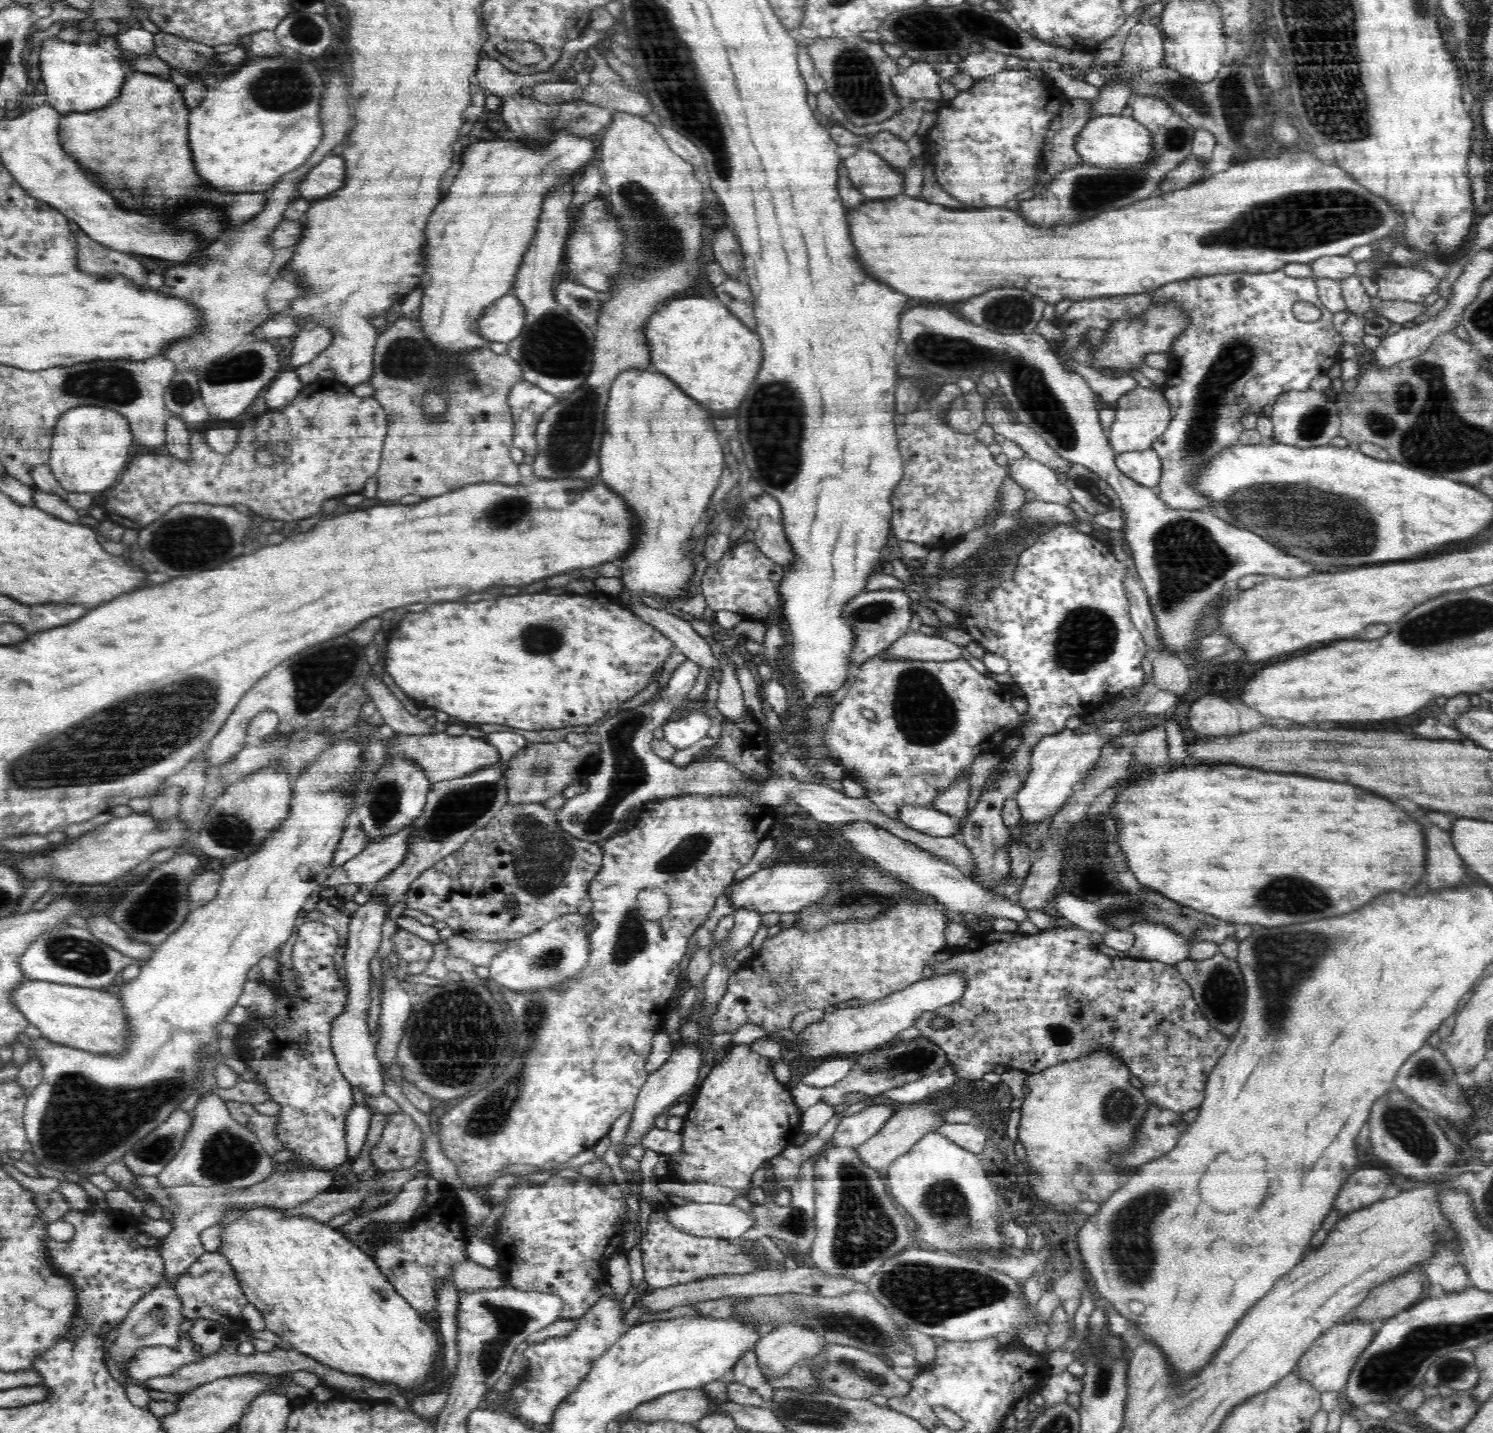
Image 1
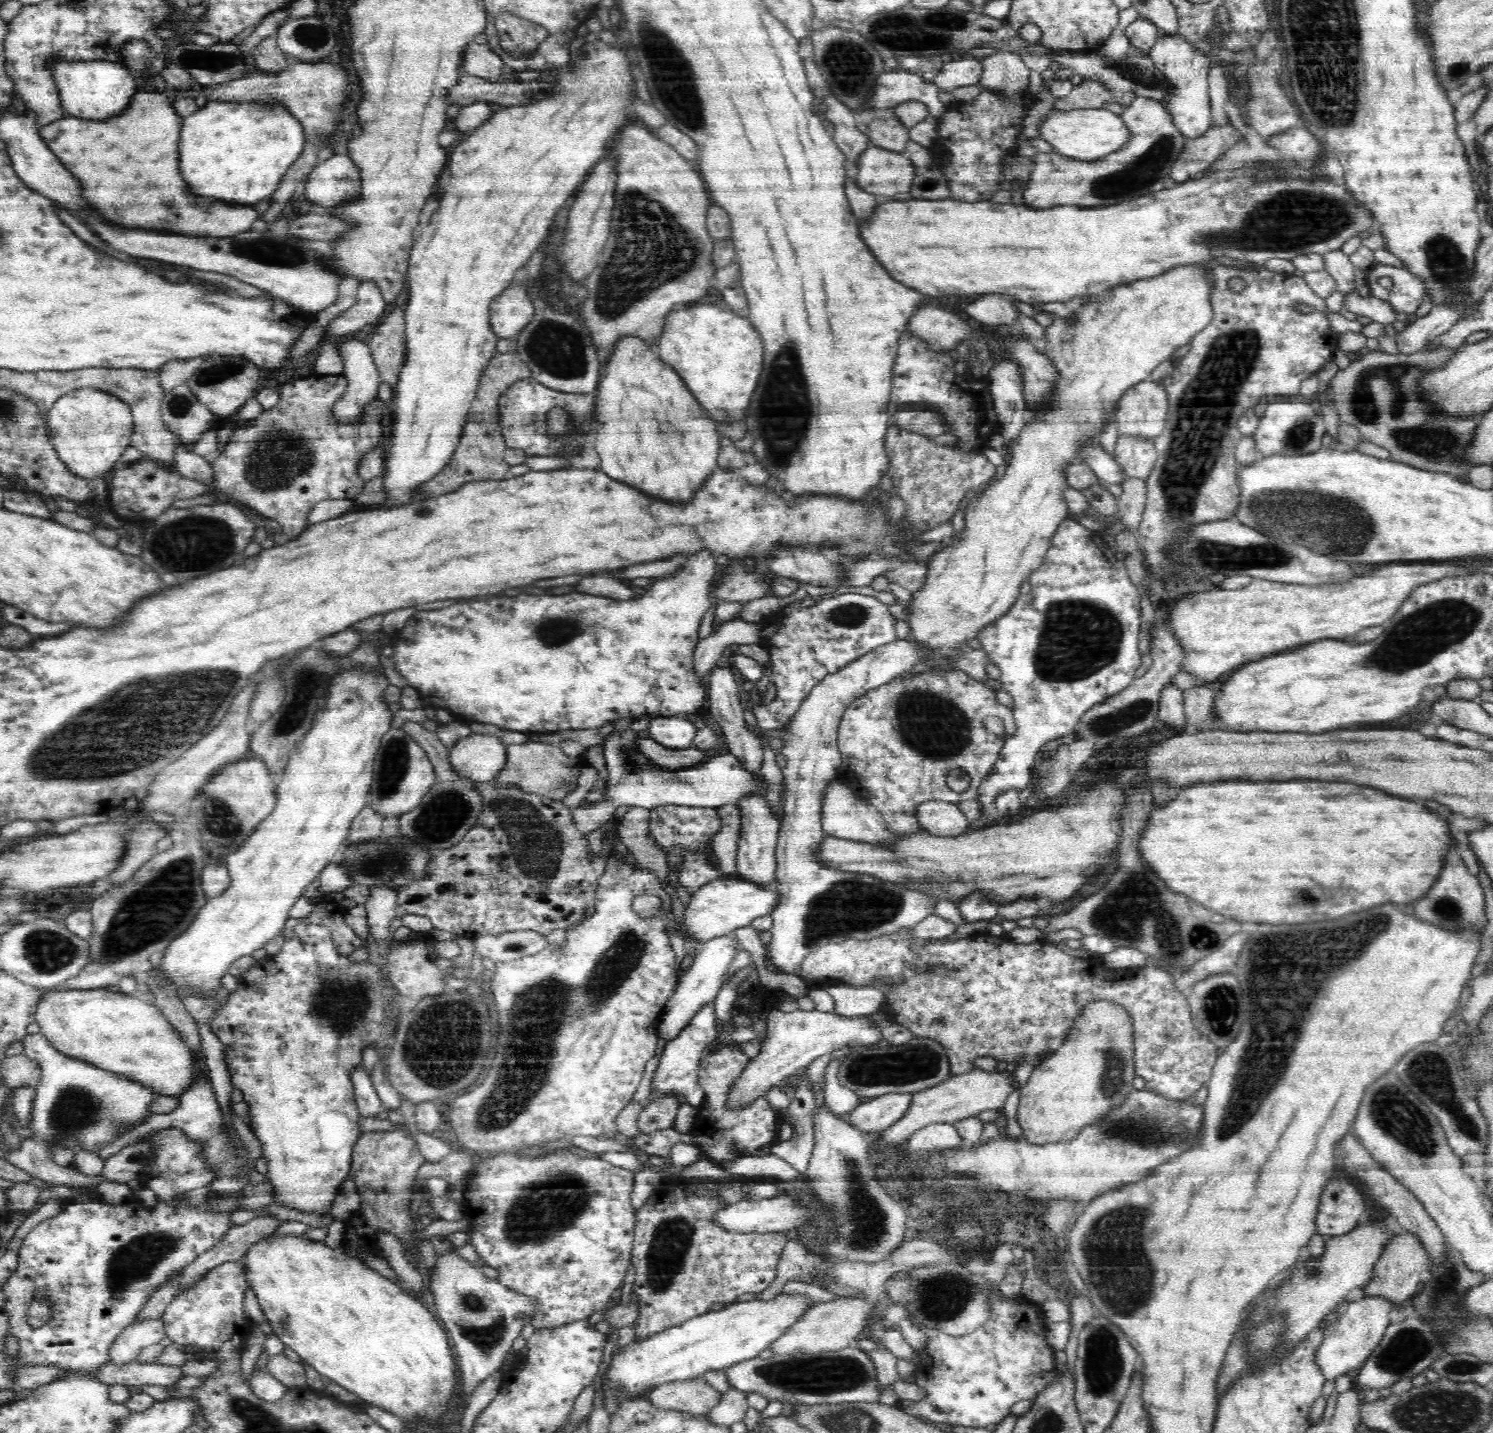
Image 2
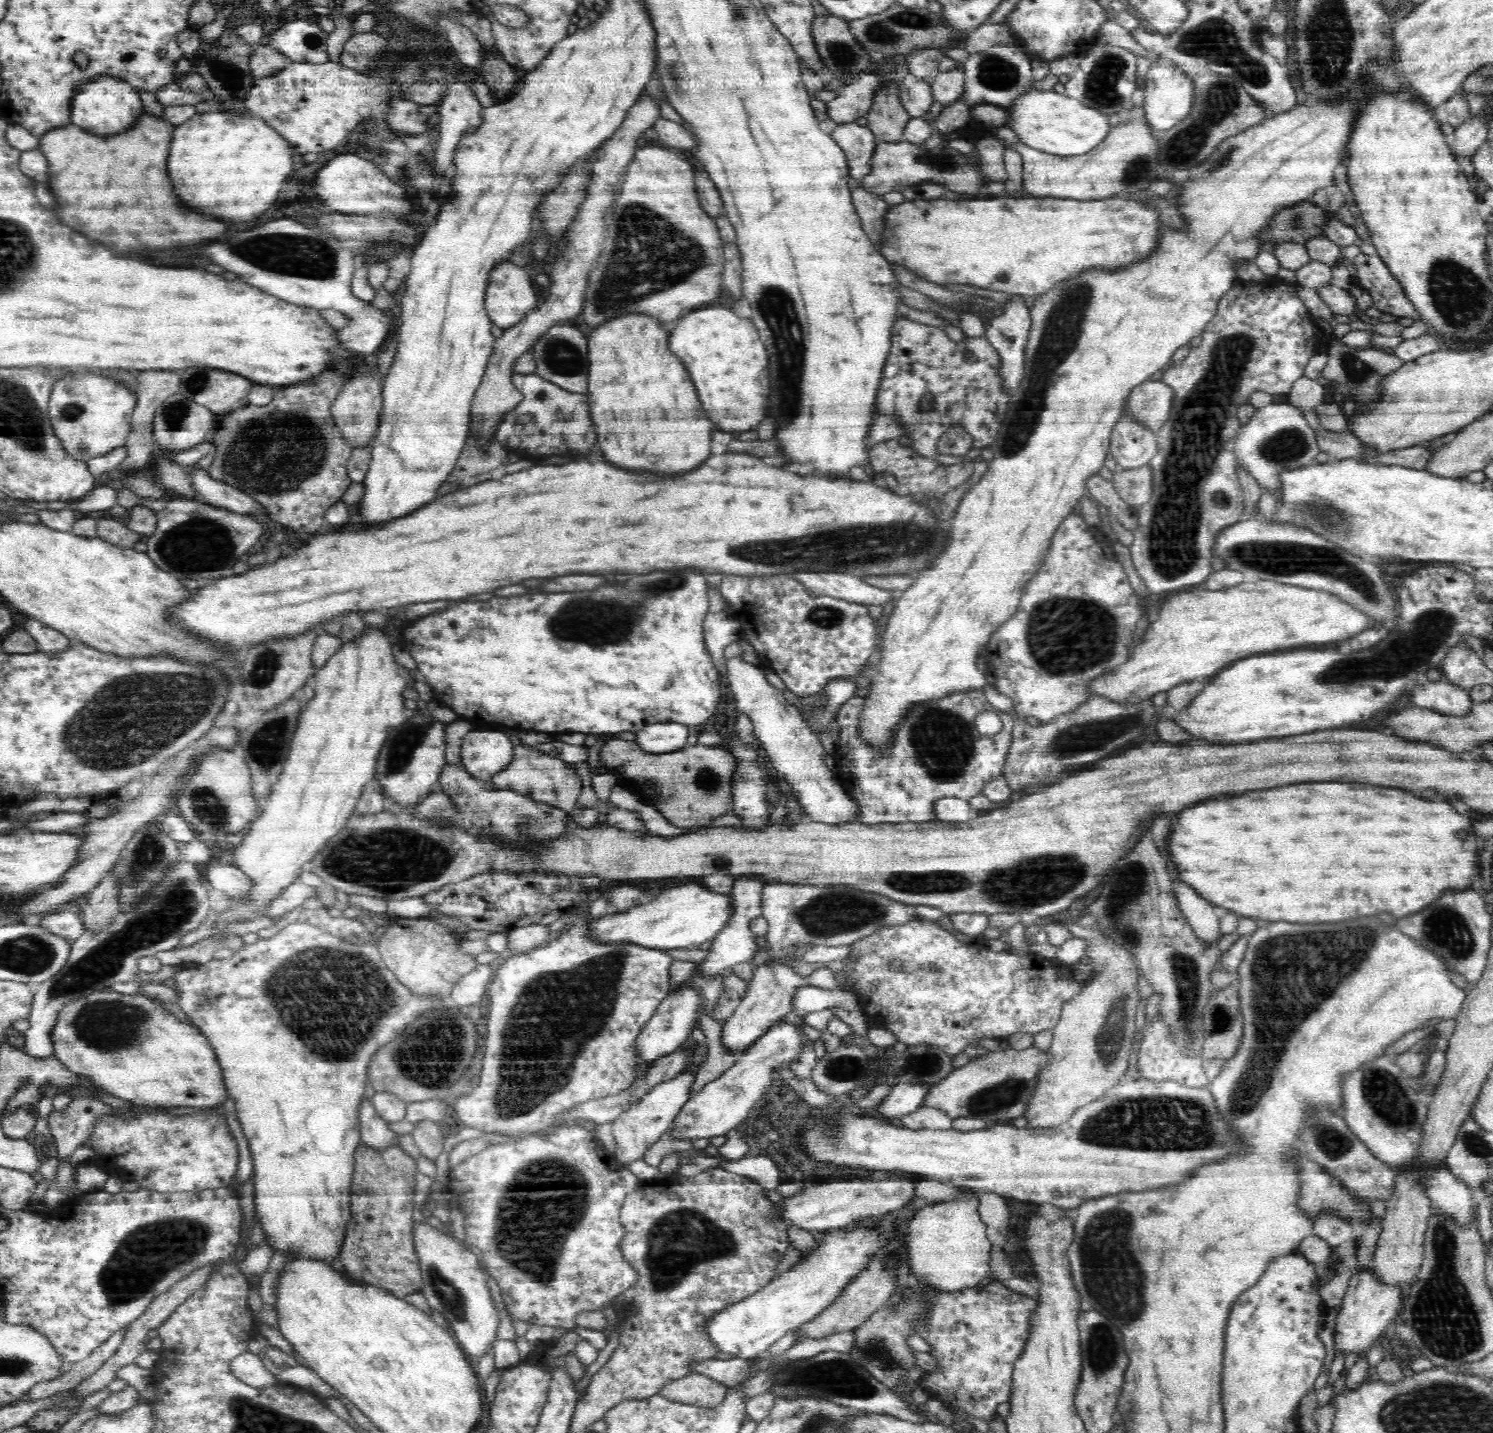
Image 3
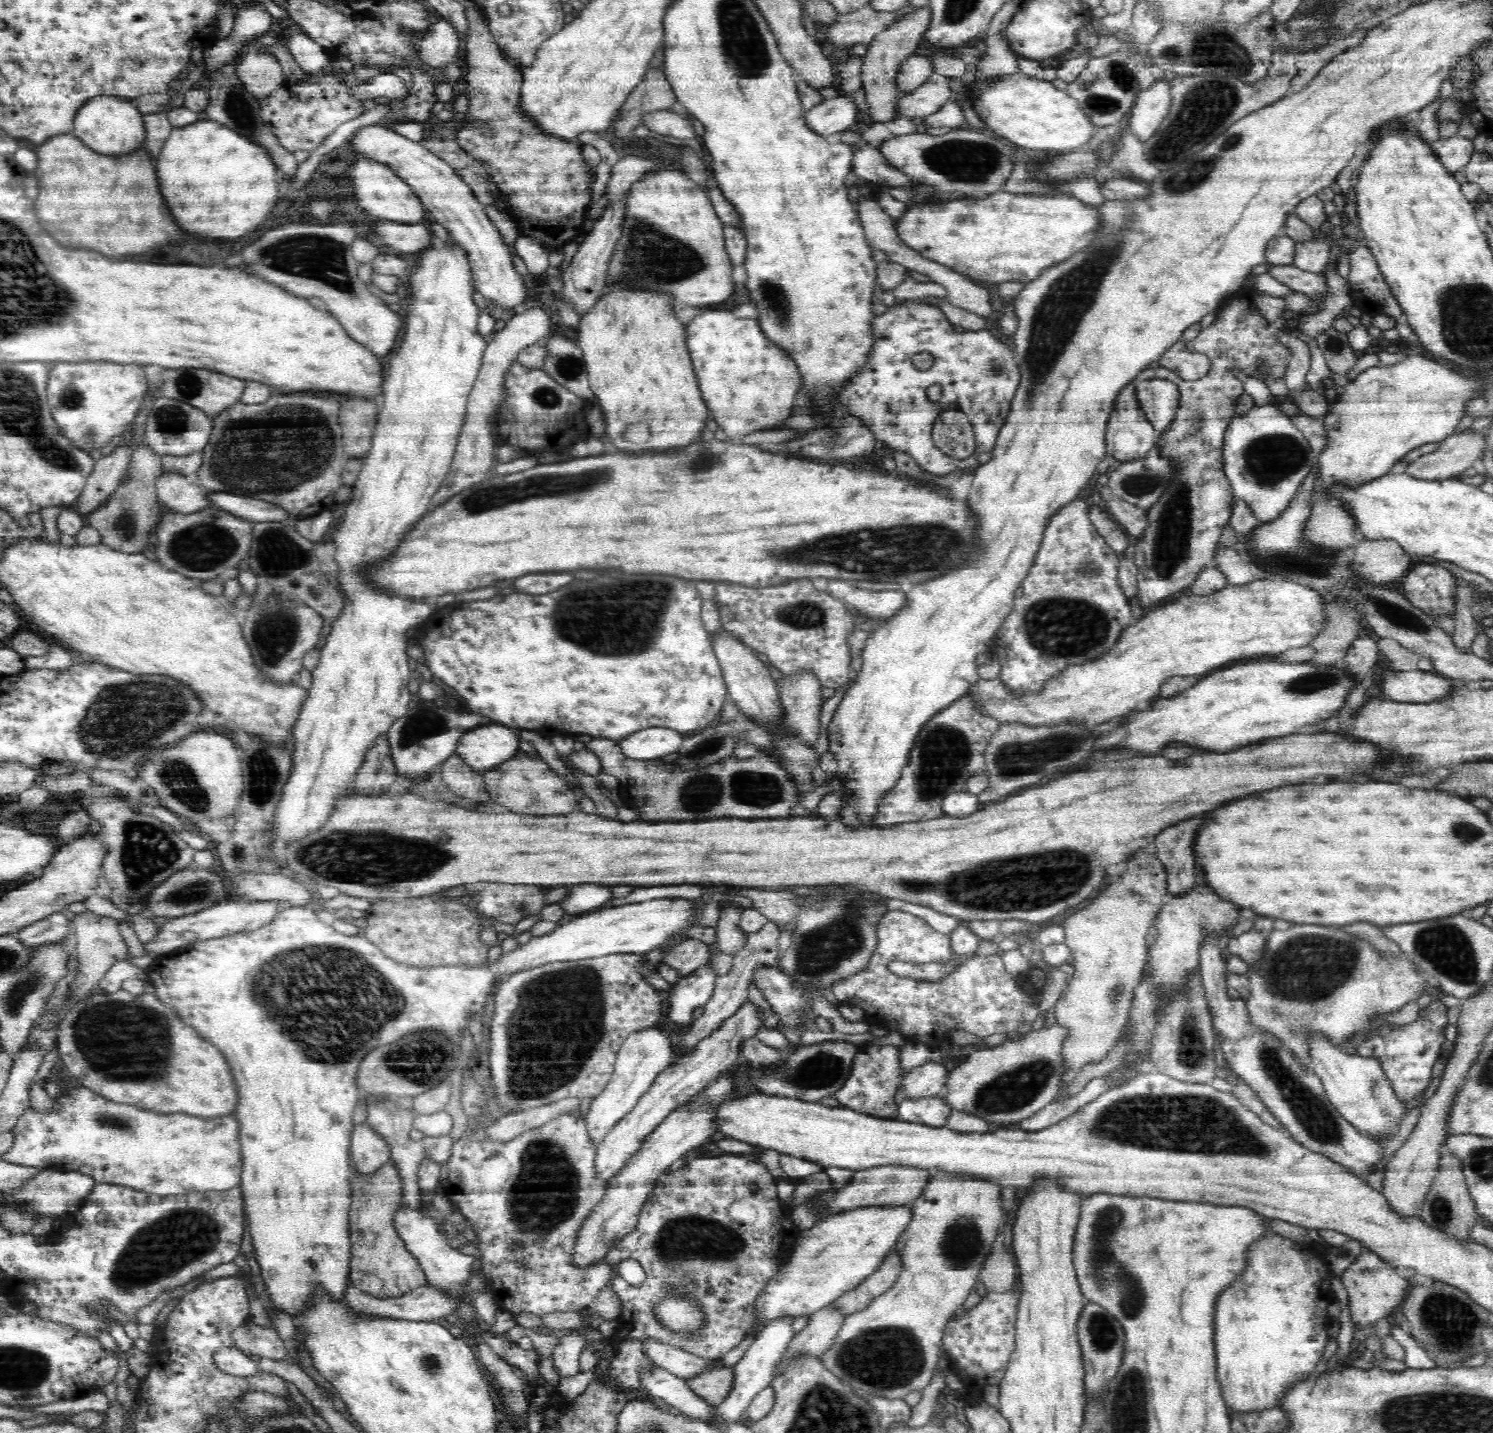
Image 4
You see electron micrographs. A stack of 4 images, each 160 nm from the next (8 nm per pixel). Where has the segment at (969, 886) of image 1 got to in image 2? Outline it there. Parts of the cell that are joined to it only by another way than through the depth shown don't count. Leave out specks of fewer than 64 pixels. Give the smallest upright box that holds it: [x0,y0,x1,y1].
[822,780,896,843]

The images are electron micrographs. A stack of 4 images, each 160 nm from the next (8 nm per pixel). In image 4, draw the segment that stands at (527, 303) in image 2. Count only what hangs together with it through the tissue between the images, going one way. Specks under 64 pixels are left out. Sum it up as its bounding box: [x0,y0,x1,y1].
[354,124,526,310]

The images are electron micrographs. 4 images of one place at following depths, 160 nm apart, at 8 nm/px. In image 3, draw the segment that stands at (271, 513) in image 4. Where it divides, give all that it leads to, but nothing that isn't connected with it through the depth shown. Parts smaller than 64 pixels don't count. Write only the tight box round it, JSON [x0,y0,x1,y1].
[189,468,262,514]

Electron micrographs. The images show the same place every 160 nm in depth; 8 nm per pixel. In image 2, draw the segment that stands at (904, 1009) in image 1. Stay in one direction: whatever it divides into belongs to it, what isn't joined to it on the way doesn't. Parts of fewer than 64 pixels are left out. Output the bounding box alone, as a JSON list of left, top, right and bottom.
[726,1009,883,1111]

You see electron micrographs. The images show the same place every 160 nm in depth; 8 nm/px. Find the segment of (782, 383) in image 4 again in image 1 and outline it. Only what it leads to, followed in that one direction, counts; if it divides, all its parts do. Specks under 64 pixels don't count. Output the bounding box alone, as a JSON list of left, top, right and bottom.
[648,298,762,412]

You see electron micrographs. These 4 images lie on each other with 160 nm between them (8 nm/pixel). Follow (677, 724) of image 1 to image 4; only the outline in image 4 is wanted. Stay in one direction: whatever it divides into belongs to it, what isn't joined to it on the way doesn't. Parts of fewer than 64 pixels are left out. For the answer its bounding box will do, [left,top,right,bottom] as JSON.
[618,728,682,761]

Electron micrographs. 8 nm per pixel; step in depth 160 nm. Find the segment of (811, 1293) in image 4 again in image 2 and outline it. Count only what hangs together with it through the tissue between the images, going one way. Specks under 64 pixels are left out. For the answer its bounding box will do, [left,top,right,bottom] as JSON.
[605,1294,808,1388]

